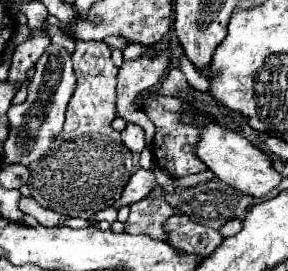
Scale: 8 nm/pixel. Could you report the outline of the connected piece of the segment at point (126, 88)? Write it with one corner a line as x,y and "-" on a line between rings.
160,51
156,57
140,57
134,61
124,61
118,73
118,117
126,121
138,123
144,127
145,141
152,145
155,136
155,126
148,115
136,105
140,93
148,91
150,87
158,85
170,65
170,53

